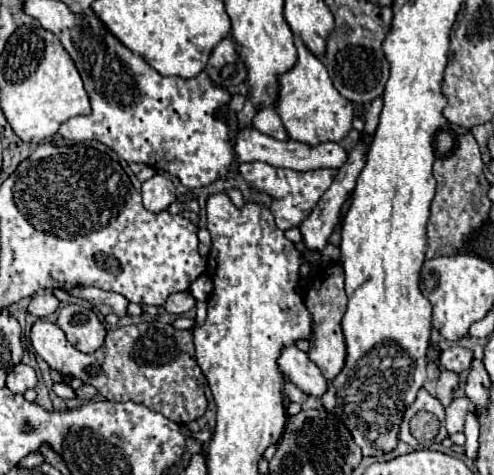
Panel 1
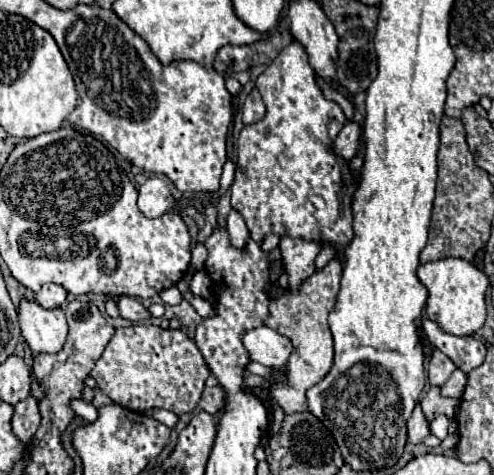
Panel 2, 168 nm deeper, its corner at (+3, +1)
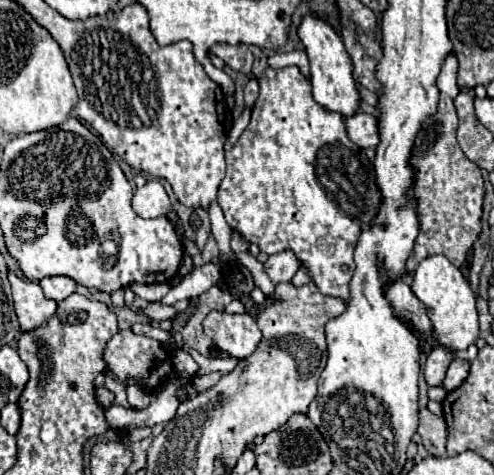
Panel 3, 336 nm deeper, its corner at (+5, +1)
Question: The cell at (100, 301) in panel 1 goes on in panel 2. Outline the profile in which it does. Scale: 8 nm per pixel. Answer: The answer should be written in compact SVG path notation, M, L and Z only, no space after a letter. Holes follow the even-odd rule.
M118 296L116 302L118 302L118 308L120 308L120 316L122 318L128 318L132 322L142 322L142 320L152 318L150 312L148 312L148 308L144 304L140 304L138 300L134 300L134 298Z

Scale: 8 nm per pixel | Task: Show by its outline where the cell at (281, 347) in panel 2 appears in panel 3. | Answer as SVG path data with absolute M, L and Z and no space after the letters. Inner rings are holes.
M212 310L204 320L204 330L220 350L238 360L252 356L262 342L262 332L250 314L224 314Z

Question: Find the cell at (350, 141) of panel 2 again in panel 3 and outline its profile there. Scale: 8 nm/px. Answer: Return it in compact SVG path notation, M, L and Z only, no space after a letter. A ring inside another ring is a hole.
M354 114L346 118L346 132L354 144L360 148L374 148L378 144L378 126L376 116L372 114Z

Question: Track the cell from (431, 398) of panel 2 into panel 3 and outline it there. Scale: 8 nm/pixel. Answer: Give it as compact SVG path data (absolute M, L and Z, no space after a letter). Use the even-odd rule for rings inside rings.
M428 408L420 410L418 434L422 436L422 444L432 456L446 456L446 436L448 436L446 422L434 416Z

